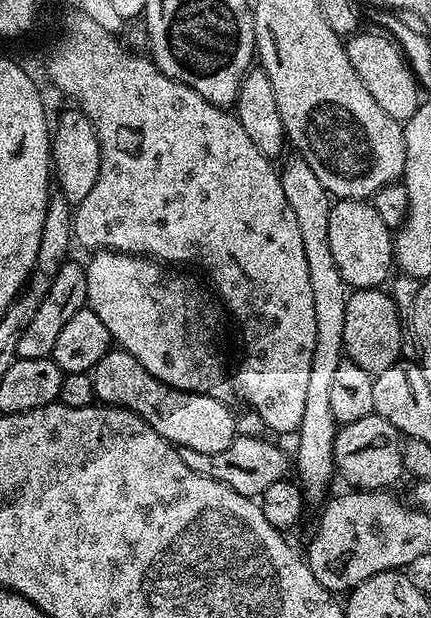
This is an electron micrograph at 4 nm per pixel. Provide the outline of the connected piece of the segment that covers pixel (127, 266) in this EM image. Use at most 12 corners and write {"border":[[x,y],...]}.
{"border":[[94,251],[87,304],[152,377],[229,400],[181,270]]}

